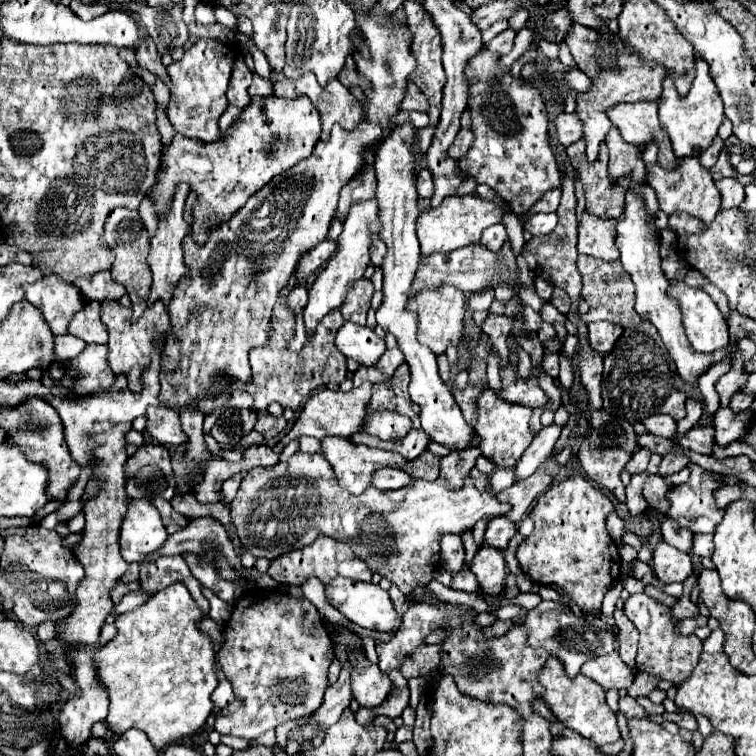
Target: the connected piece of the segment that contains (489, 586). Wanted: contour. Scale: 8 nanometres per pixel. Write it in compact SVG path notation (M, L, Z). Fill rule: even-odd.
M483 544L471 564L471 570L475 572L477 580L479 580L479 590L497 596L503 590L505 584L505 558L503 558L503 550L497 548L489 548L487 544Z

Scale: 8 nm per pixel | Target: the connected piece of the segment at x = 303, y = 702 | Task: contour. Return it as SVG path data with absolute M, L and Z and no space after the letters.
M249 590L233 608L217 660L233 686L235 700L217 714L215 730L253 740L287 720L309 716L321 706L333 648L317 608L307 598Z

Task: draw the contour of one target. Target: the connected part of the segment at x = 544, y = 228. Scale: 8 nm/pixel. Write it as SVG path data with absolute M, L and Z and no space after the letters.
M549 212L549 214L535 214L525 224L525 230L529 230L533 236L541 236L553 232L555 226L557 226L557 212Z

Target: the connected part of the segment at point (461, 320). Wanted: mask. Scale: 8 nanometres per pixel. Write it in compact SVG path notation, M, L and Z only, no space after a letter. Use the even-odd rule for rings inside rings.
M439 286L439 288L423 288L413 298L409 298L409 310L417 312L419 316L419 342L429 346L435 354L447 350L449 344L459 344L463 336L465 324L465 310L467 310L467 294L455 286Z

